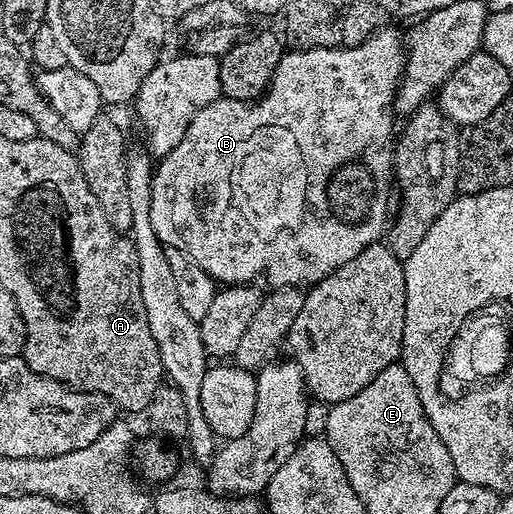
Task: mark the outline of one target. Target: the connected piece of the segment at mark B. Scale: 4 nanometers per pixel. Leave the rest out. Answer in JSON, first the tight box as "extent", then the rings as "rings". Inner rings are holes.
{"extent":[149,25,407,289],"rings":[[[388,25],[380,29],[377,33],[373,33],[373,37],[369,37],[365,41],[361,41],[361,45],[353,45],[352,47],[305,47],[302,49],[288,50],[281,57],[281,61],[277,65],[277,69],[271,78],[271,86],[267,88],[267,92],[260,95],[254,101],[246,99],[228,99],[220,97],[214,99],[209,105],[205,105],[205,109],[201,109],[197,113],[197,117],[193,117],[193,121],[189,121],[189,129],[185,129],[185,137],[181,137],[181,141],[177,141],[169,154],[162,156],[158,160],[157,166],[154,168],[151,180],[151,208],[149,209],[149,217],[153,220],[153,231],[157,233],[159,240],[163,242],[166,248],[172,247],[181,253],[185,253],[189,259],[200,267],[205,273],[209,273],[209,277],[215,280],[219,285],[234,285],[237,283],[254,284],[255,279],[259,279],[264,275],[267,278],[267,287],[276,289],[279,287],[301,287],[306,288],[308,285],[320,283],[325,277],[329,277],[329,273],[333,273],[341,265],[345,265],[345,261],[353,261],[353,257],[357,257],[357,253],[361,253],[369,245],[380,242],[384,238],[385,232],[389,227],[389,216],[393,211],[393,148],[397,142],[397,123],[395,127],[396,112],[393,110],[395,105],[395,95],[399,92],[399,83],[403,79],[403,67],[407,63],[407,52],[405,50],[405,39],[394,25]]]}

